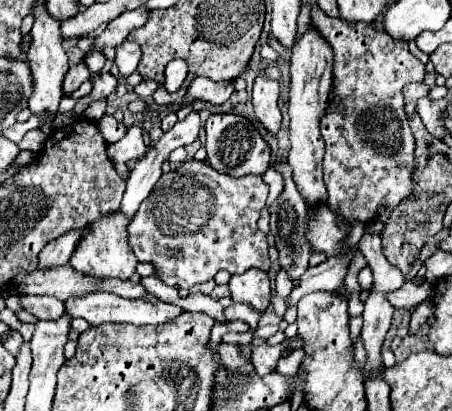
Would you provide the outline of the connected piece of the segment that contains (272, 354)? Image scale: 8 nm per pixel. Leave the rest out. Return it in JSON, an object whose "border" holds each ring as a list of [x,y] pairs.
{"border":[[[298,336],[289,339],[286,338],[279,346],[271,346],[271,344],[263,344],[263,346],[251,346],[253,350],[253,362],[255,362],[255,370],[259,376],[267,376],[271,372],[275,372],[277,368],[277,360],[281,358],[284,347],[291,340],[300,339]]]}

